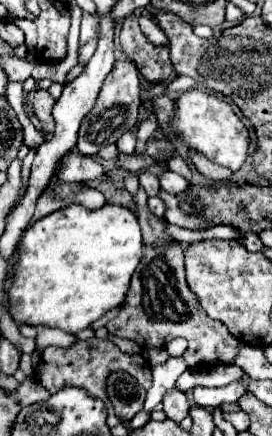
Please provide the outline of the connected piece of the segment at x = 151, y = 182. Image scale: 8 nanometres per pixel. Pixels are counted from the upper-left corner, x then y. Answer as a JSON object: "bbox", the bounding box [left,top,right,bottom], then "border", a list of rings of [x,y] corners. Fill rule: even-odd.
{"bbox":[138,171,160,197],"border":[[[144,171],[144,173],[140,173],[138,181],[140,181],[140,185],[146,189],[146,193],[148,193],[150,197],[152,197],[152,195],[156,195],[156,193],[160,191],[160,187],[158,187],[158,177],[156,177],[154,173]]]}

